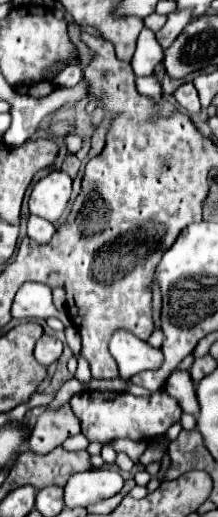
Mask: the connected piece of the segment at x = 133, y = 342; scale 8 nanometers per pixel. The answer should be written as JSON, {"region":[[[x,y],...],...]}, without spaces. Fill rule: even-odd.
{"region":[[[115,330],[109,342],[109,352],[119,364],[119,374],[131,378],[143,370],[157,370],[163,362],[161,350],[135,338],[129,330]]]}

